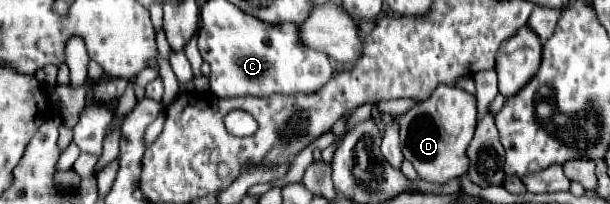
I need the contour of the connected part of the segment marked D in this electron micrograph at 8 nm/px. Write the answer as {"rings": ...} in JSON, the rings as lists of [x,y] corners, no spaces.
{"rings":[[[438,85],[438,89],[422,103],[414,105],[406,113],[392,115],[392,121],[400,131],[400,149],[404,159],[412,161],[420,179],[432,183],[446,183],[468,169],[466,149],[476,129],[476,101],[474,95],[450,87]]]}

